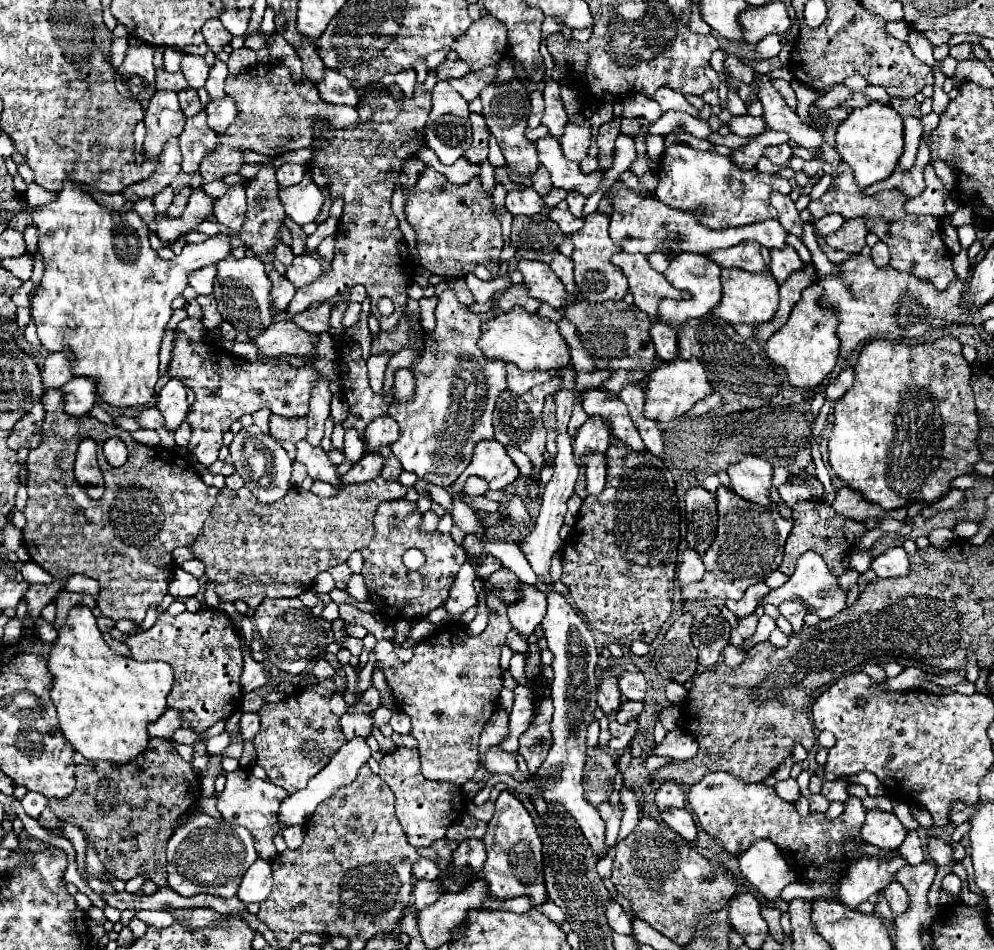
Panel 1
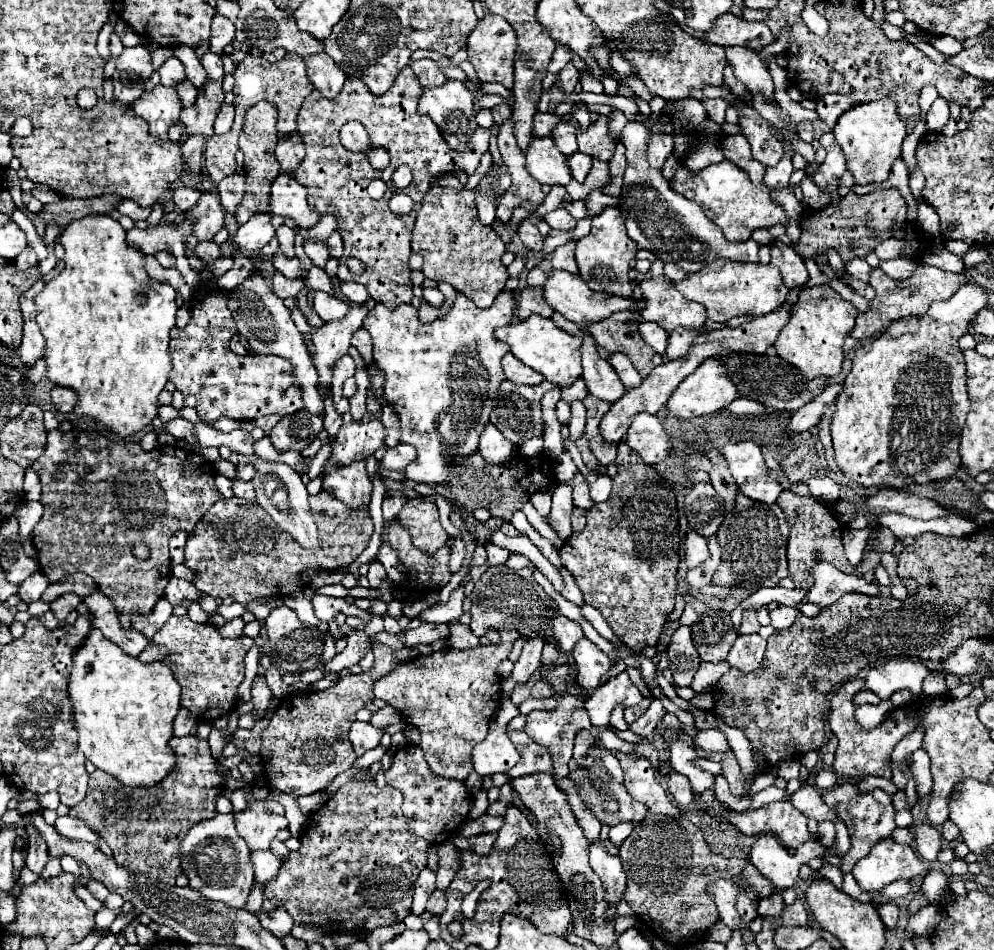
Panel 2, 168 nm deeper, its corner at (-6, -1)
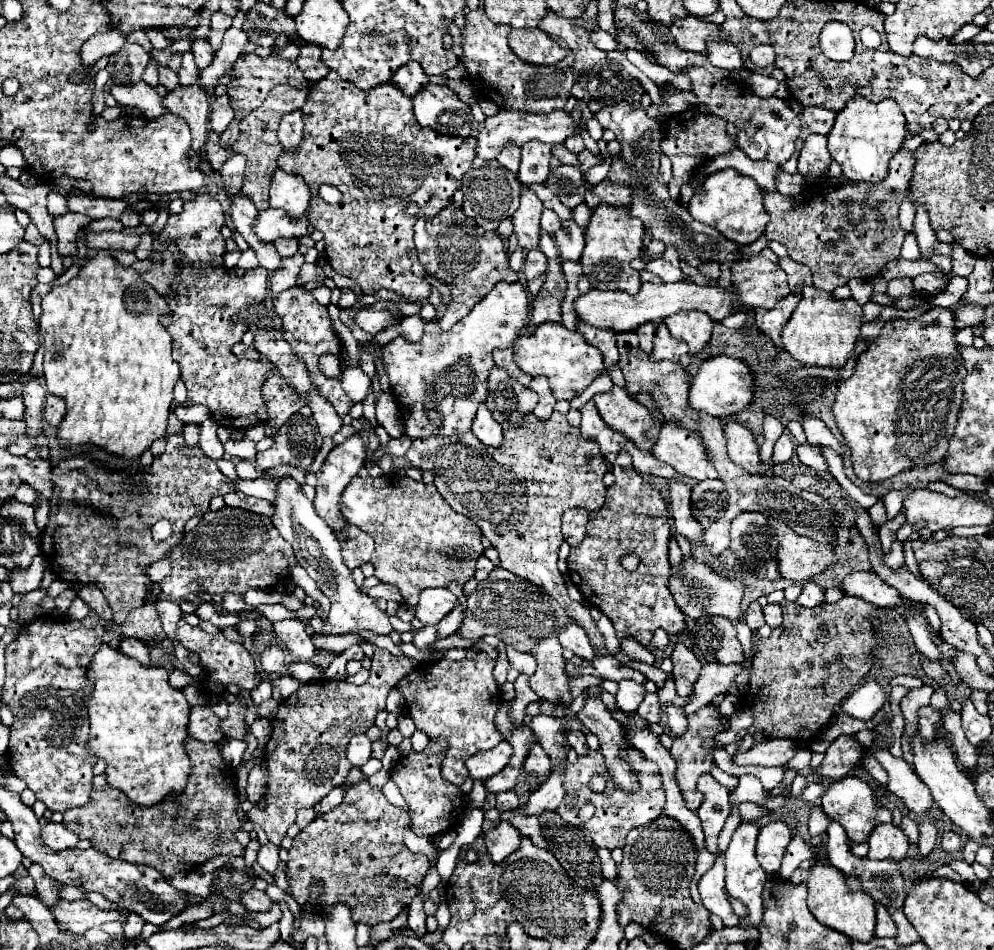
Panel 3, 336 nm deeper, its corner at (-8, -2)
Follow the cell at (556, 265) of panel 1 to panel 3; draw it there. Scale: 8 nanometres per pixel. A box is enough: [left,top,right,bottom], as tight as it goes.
[553,219,585,261]

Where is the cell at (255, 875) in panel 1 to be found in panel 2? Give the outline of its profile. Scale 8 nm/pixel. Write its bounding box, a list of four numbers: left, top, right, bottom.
[251,850,281,886]

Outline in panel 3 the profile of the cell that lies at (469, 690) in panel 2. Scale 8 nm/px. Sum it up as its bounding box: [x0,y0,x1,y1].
[397,653,503,787]

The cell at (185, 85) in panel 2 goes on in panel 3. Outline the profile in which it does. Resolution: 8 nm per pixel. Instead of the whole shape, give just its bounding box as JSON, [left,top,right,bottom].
[157,63,179,91]

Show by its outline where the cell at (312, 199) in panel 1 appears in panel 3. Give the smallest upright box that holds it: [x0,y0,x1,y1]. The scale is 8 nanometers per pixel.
[269,169,309,217]

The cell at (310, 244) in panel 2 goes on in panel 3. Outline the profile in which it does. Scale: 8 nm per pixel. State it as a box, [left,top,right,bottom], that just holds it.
[297,263,325,287]

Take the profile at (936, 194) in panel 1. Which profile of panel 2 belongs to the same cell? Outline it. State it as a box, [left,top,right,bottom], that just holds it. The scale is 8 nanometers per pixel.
[795,188,907,260]

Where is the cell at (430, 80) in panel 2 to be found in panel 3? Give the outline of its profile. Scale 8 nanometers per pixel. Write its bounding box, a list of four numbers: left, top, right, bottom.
[389,61,429,97]

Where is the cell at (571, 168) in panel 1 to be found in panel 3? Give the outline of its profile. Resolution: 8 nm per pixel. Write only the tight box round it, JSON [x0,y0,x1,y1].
[517,141,551,183]

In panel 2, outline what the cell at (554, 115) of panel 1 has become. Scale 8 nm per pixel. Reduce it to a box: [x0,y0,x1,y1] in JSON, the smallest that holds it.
[551,120,577,156]

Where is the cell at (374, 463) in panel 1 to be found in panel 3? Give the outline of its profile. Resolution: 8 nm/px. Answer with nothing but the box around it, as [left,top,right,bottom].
[405,413,607,649]

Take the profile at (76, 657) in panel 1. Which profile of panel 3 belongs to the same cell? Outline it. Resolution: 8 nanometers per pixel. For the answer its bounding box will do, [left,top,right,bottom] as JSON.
[85,645,191,807]

